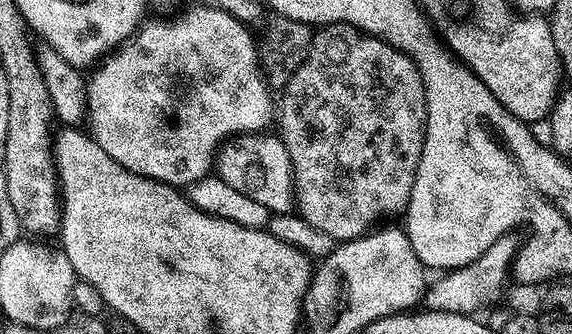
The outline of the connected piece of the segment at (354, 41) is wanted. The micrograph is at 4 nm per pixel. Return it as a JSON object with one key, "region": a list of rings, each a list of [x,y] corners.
{"region":[[[330,23],[322,26],[314,34],[309,56],[303,61],[301,68],[285,82],[285,86],[280,92],[279,123],[280,119],[279,137],[285,143],[289,160],[293,166],[293,184],[296,198],[299,200],[299,211],[301,207],[302,215],[315,230],[337,239],[333,241],[348,241],[366,234],[376,224],[373,222],[383,215],[391,215],[395,211],[397,213],[404,212],[405,207],[409,204],[411,185],[415,181],[415,173],[421,160],[425,140],[425,86],[421,80],[419,69],[404,51],[392,47],[390,43],[384,43],[376,35],[368,35],[366,31],[361,31],[349,23]]]}

